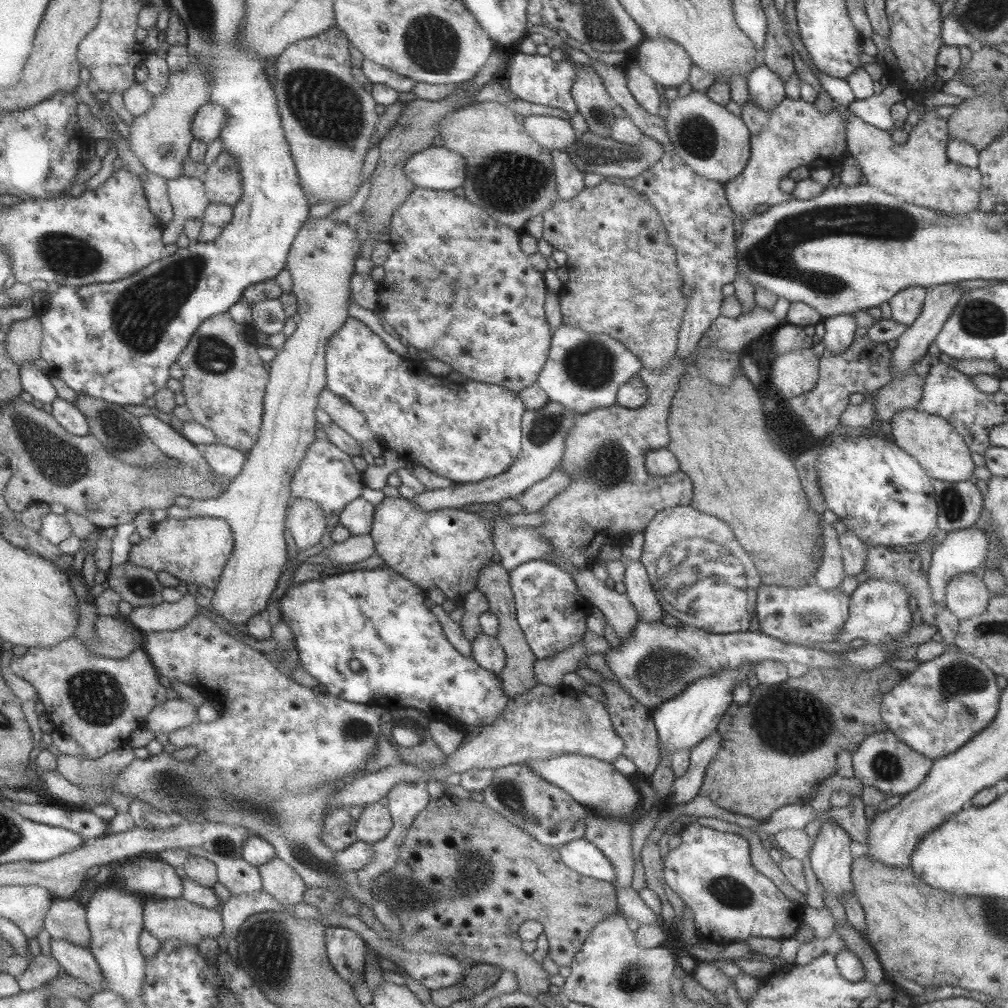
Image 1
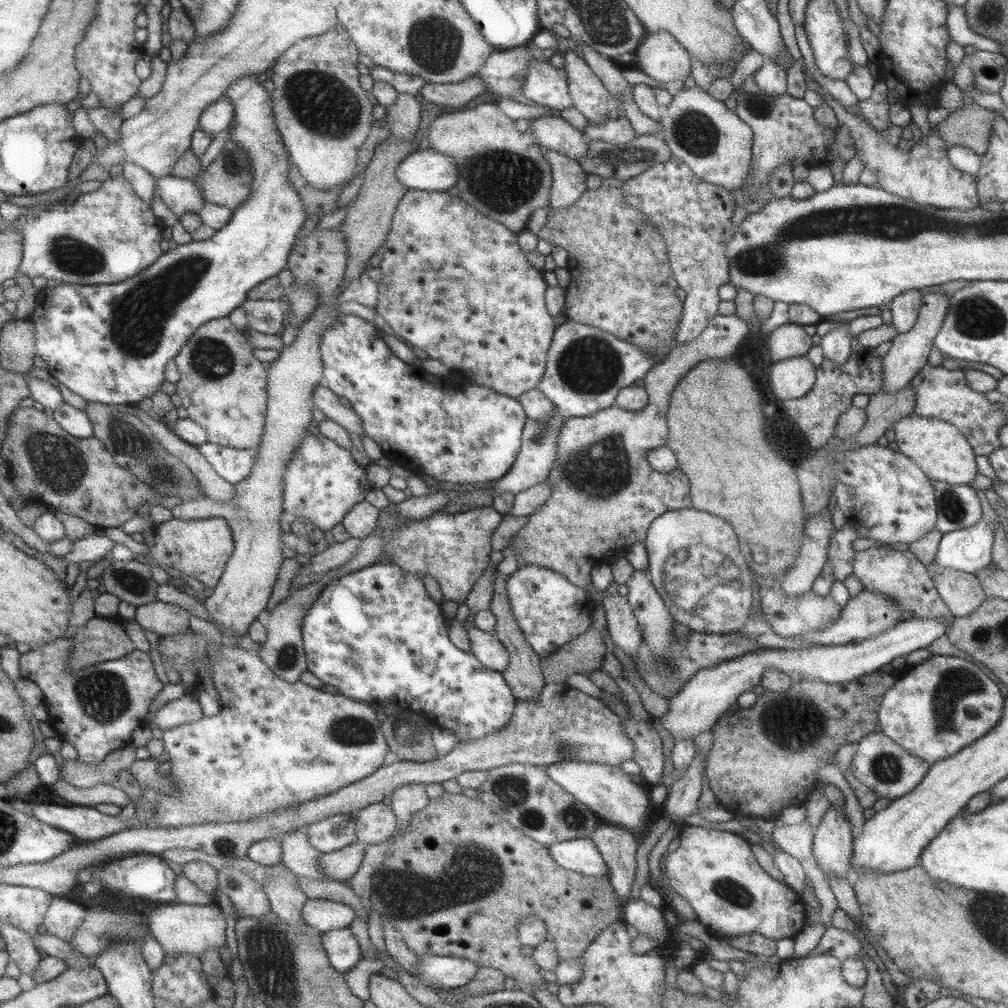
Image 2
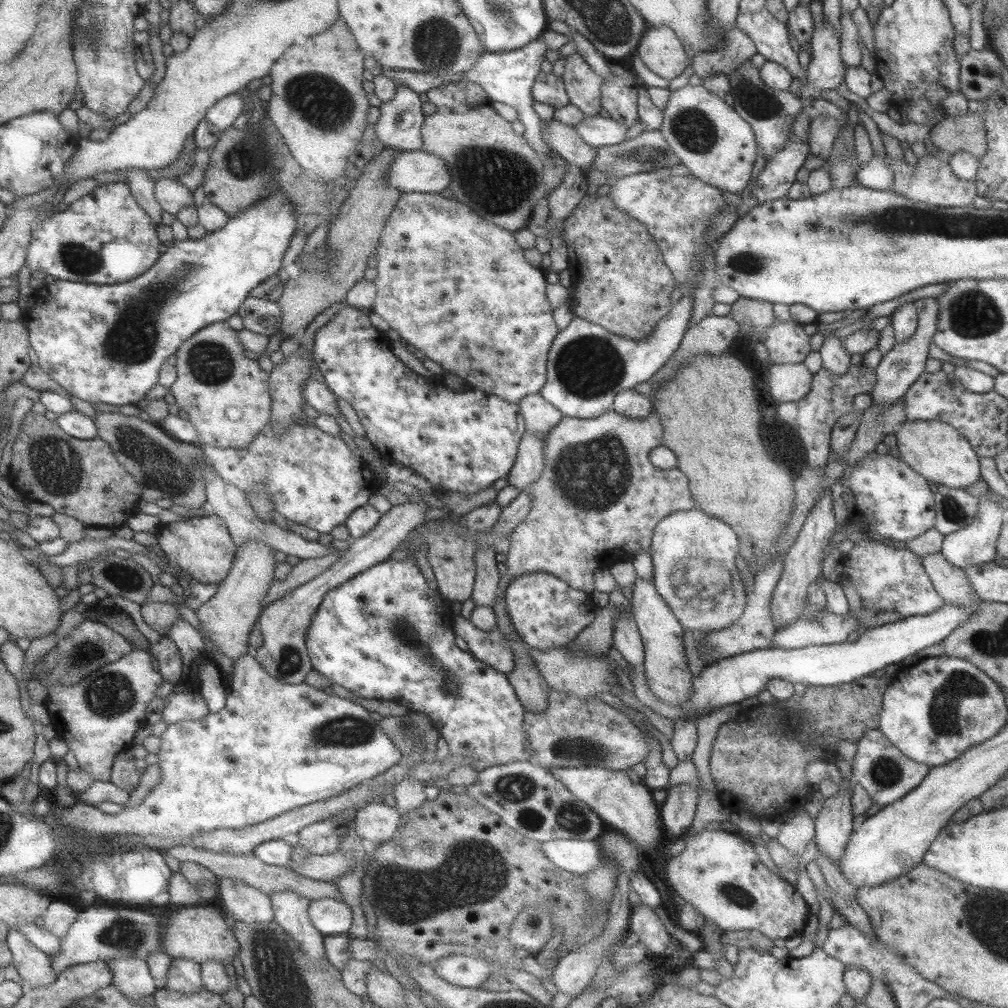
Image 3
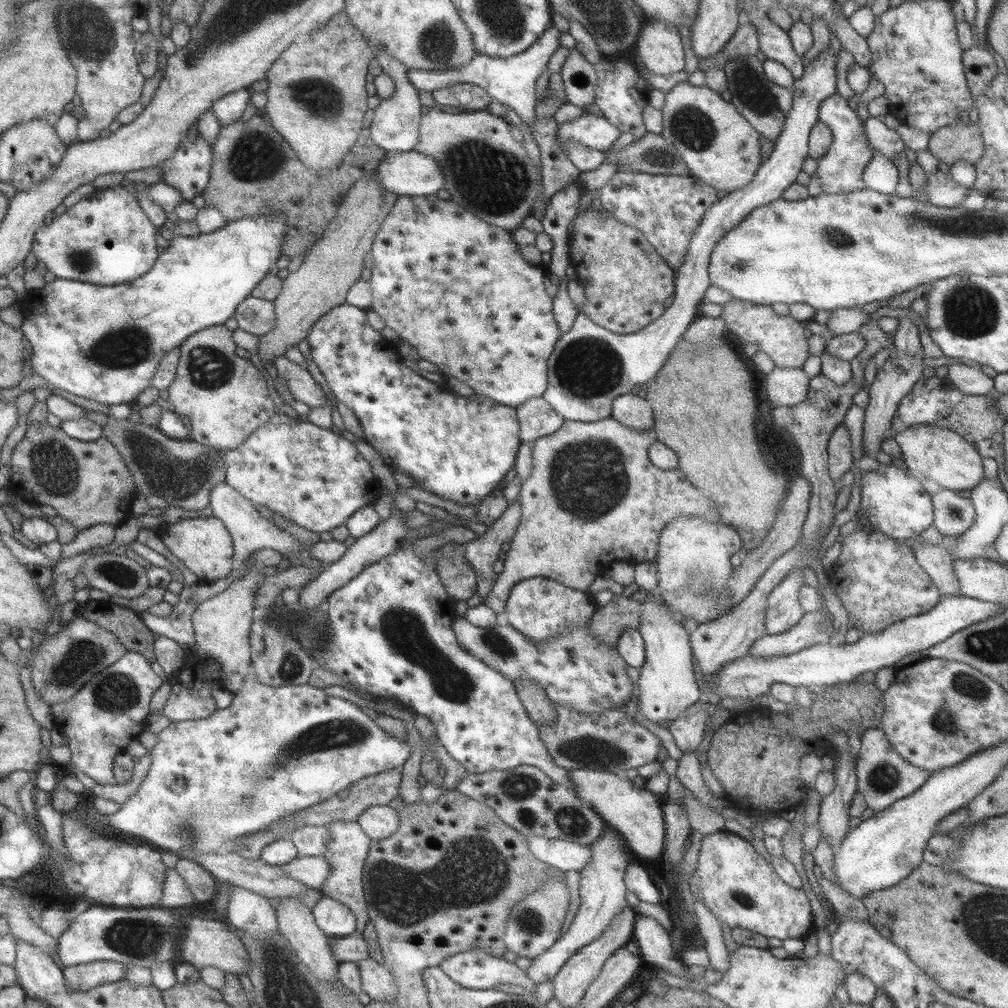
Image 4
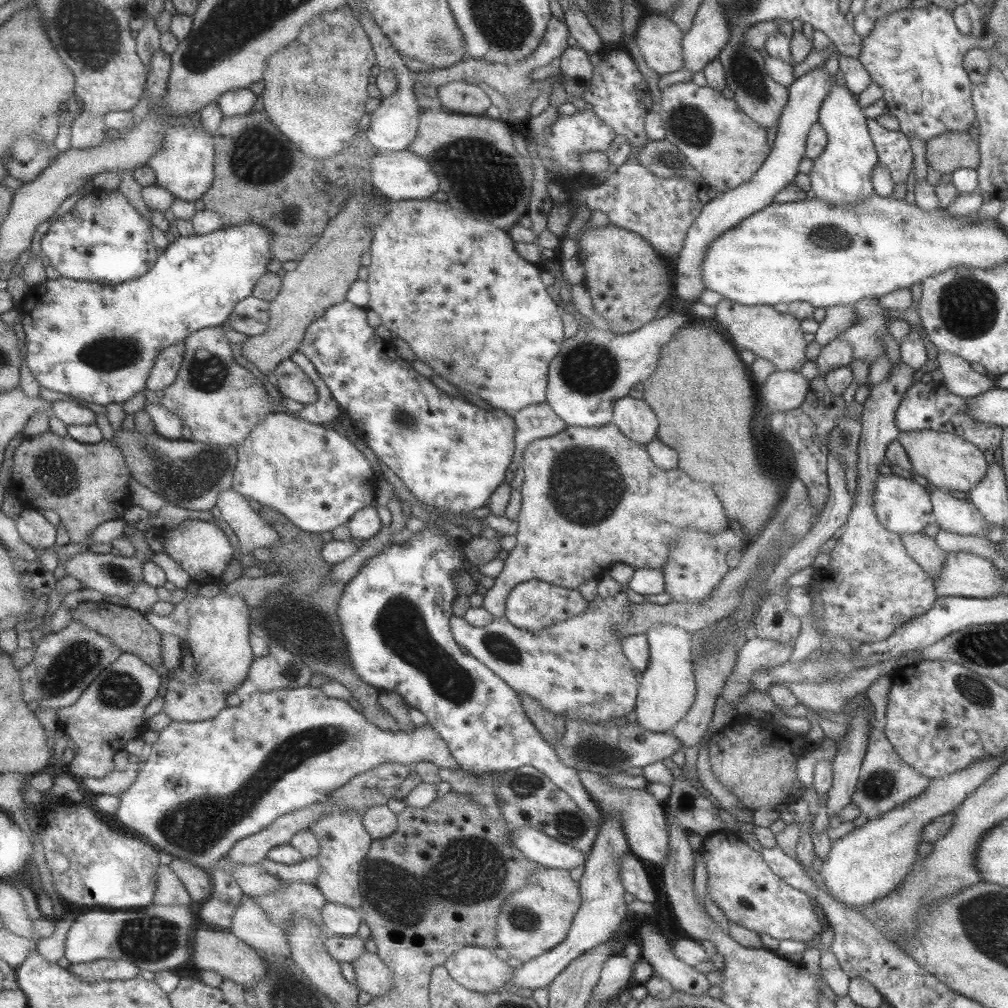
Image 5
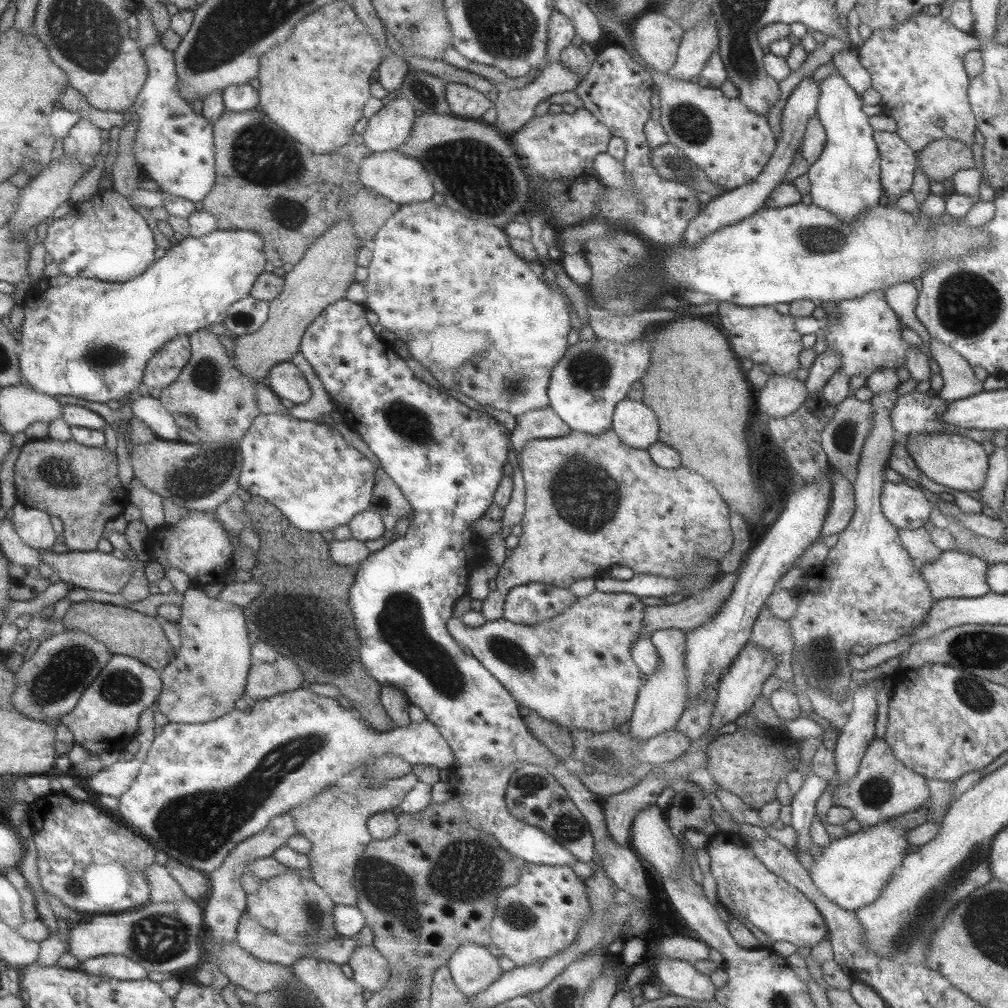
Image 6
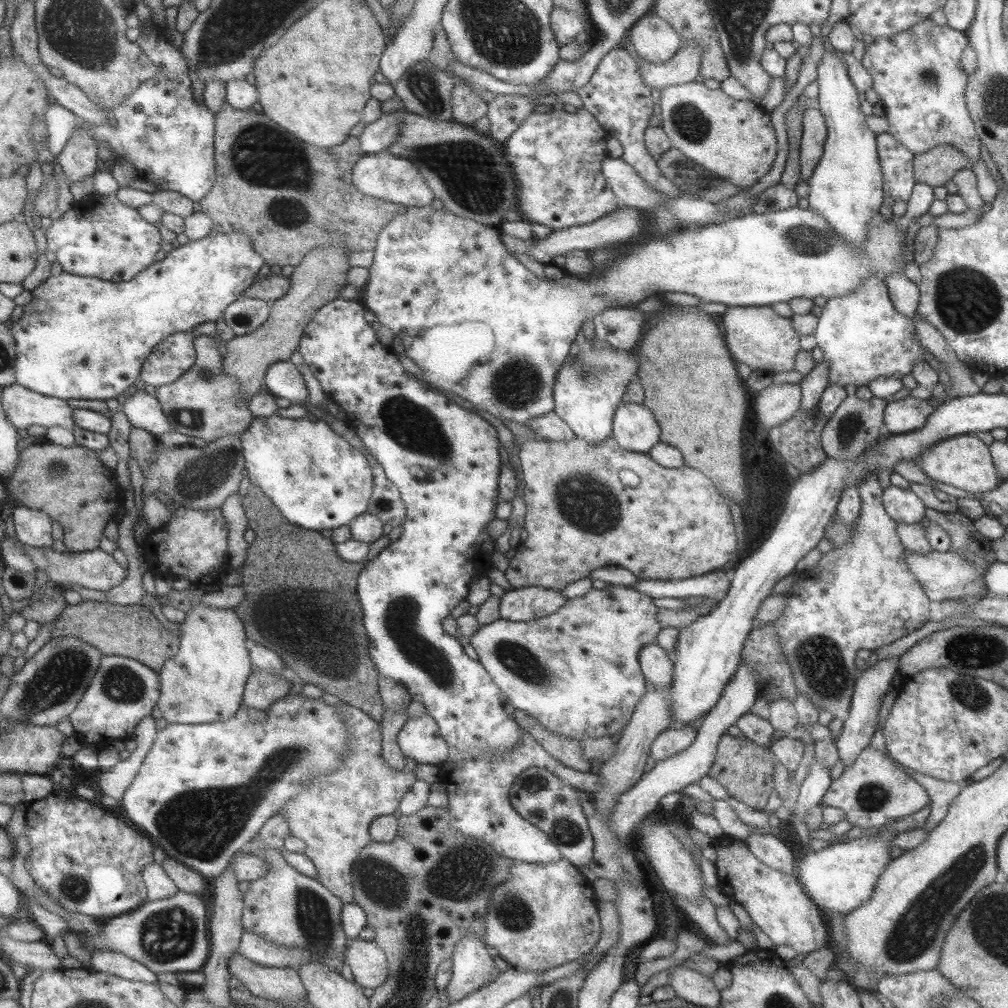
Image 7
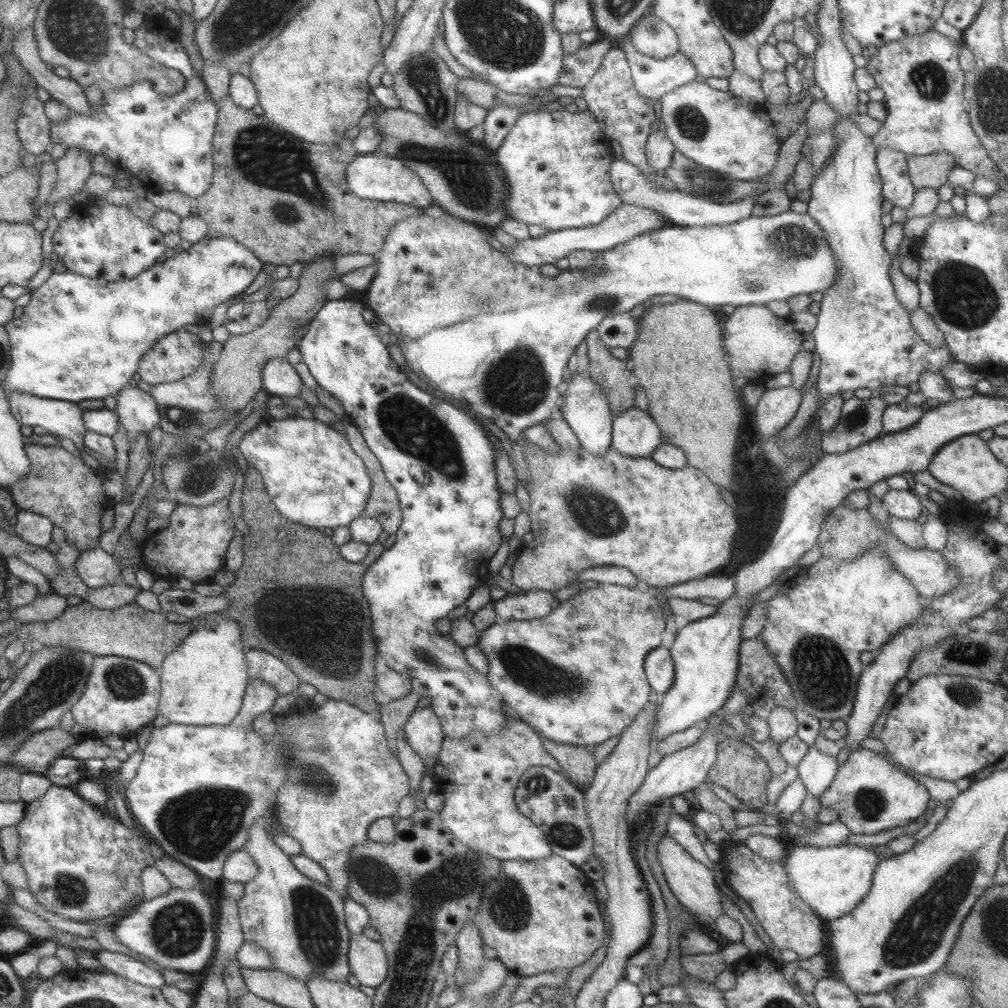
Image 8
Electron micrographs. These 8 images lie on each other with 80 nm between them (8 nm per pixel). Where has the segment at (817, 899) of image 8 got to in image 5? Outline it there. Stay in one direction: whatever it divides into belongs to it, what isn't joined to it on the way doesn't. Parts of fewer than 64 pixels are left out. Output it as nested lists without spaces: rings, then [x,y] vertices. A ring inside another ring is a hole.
[[[999,755],[989,758],[989,760],[975,761],[965,770],[957,770],[957,772],[943,776],[943,778],[931,779],[927,790],[911,797],[911,800],[905,802],[903,806],[893,806],[888,813],[875,818],[875,820],[867,820],[859,828],[853,827],[851,831],[834,840],[828,859],[822,861],[823,864],[818,872],[825,890],[831,893],[834,898],[852,905],[867,905],[873,899],[881,899],[891,893],[909,875],[909,871],[918,859],[917,847],[921,841],[924,826],[929,825],[935,818],[957,809],[959,804],[963,802],[963,798],[989,779],[1001,764],[1001,755]]]

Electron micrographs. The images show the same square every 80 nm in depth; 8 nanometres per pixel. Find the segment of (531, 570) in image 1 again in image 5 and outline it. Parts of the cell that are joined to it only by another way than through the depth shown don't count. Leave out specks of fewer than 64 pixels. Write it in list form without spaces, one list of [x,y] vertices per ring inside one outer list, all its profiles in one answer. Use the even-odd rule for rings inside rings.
[[[531,578],[516,584],[511,589],[504,607],[504,616],[509,624],[527,632],[538,632],[544,626],[553,626],[556,622],[579,616],[588,607],[588,602],[577,589],[571,590]]]

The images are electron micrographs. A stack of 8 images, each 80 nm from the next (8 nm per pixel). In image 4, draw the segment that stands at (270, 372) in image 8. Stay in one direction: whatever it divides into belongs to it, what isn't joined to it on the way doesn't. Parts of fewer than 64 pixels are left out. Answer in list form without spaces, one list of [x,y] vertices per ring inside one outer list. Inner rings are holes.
[[[279,355],[272,358],[272,365],[277,374],[286,380],[289,394],[293,400],[303,402],[309,409],[323,407],[327,404],[327,398],[323,390],[309,375],[305,366],[300,366]]]

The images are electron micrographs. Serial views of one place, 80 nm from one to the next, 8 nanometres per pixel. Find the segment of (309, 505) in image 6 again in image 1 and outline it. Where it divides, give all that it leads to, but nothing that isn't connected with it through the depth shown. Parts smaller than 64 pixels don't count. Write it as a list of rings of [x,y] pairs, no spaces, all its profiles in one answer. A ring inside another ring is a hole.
[[[316,438],[308,446],[298,469],[292,474],[291,501],[303,497],[316,502],[327,520],[333,513],[340,513],[347,502],[359,497],[362,486],[366,486],[364,475],[353,467],[350,456],[331,444],[331,441]],[[198,444],[195,448],[217,475],[231,480],[241,470],[245,458],[245,452],[229,448],[219,444]]]

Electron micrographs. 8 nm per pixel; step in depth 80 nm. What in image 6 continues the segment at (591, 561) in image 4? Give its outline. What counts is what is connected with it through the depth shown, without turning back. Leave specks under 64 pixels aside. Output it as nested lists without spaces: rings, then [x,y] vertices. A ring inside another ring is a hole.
[[[613,429],[601,434],[569,431],[563,436],[531,439],[522,446],[517,460],[524,480],[521,536],[495,575],[495,590],[482,600],[480,611],[486,621],[502,617],[504,597],[510,588],[520,584],[542,582],[568,589],[575,580],[594,579],[611,565],[626,566],[634,573],[673,578],[692,571],[701,557],[720,560],[731,549],[727,506],[715,488],[695,472],[667,471],[657,466],[645,449],[624,445]],[[625,470],[635,476],[632,484],[623,480]]]

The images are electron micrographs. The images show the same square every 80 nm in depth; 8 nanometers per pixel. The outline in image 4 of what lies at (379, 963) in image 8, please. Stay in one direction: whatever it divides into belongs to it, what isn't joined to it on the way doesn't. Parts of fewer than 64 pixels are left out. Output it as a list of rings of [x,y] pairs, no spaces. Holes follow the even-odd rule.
[[[370,957],[356,963],[358,964],[362,992],[365,992],[370,1000],[385,1003],[394,1002],[398,986],[391,973]]]

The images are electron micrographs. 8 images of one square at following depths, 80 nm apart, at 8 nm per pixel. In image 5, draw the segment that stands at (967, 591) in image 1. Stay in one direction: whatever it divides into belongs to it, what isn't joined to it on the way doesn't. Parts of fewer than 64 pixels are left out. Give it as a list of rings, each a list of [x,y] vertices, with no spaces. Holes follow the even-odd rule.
[[[923,531],[904,534],[900,538],[906,553],[931,577],[938,576],[943,566],[946,552],[937,547],[933,538]]]

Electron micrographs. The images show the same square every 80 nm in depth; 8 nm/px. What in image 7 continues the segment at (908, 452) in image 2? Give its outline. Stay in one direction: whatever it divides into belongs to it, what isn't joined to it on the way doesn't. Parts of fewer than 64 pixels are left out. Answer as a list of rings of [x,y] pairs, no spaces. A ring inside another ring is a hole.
[[[960,434],[934,442],[918,454],[916,464],[929,478],[973,494],[999,486],[988,446],[975,434]]]

